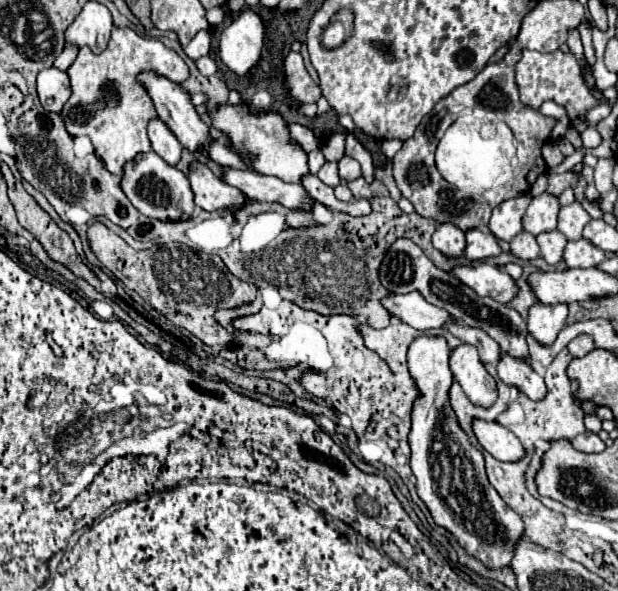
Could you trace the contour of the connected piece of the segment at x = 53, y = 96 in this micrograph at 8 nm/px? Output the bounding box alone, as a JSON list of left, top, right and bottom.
[38,67,70,113]

